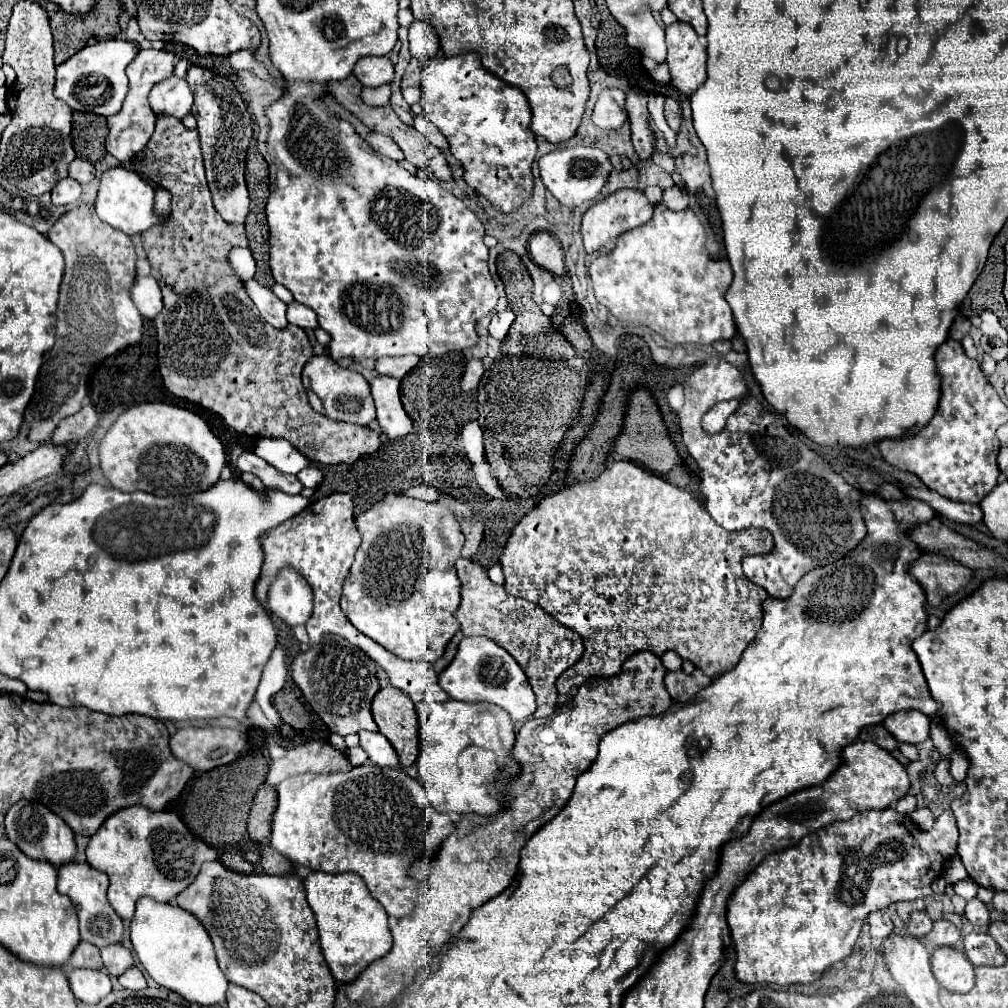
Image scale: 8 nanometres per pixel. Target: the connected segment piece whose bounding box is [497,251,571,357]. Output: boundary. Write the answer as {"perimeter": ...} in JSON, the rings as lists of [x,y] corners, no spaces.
{"perimeter":[[[503,251],[497,259],[497,271],[505,285],[509,305],[517,315],[513,329],[509,331],[509,337],[505,337],[505,341],[501,343],[499,357],[565,357],[565,353],[569,353],[571,343],[565,341],[565,335],[557,327],[553,327],[551,319],[543,315],[539,305],[533,301],[533,281],[521,257],[513,251]]]}

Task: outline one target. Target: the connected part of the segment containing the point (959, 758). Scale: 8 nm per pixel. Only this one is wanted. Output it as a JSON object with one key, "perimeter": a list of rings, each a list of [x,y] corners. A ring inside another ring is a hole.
{"perimeter":[[[957,749],[951,755],[951,775],[955,777],[955,781],[963,781],[965,779],[967,767],[969,767],[969,759],[965,757],[965,753],[961,749]]]}

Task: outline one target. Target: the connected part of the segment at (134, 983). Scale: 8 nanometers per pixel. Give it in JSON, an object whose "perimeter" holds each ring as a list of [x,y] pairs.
{"perimeter":[[[133,965],[131,969],[127,969],[121,977],[119,977],[119,983],[125,987],[125,989],[131,989],[131,991],[137,991],[137,989],[145,989],[147,987],[147,981],[143,977],[143,973]]]}

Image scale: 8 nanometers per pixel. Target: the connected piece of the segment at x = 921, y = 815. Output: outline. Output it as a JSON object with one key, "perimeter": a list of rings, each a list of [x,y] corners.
{"perimeter":[[[923,807],[923,809],[915,809],[913,813],[911,813],[911,819],[915,821],[915,825],[919,827],[919,829],[923,829],[923,831],[929,831],[931,827],[933,827],[933,813],[927,809],[927,807]]]}

